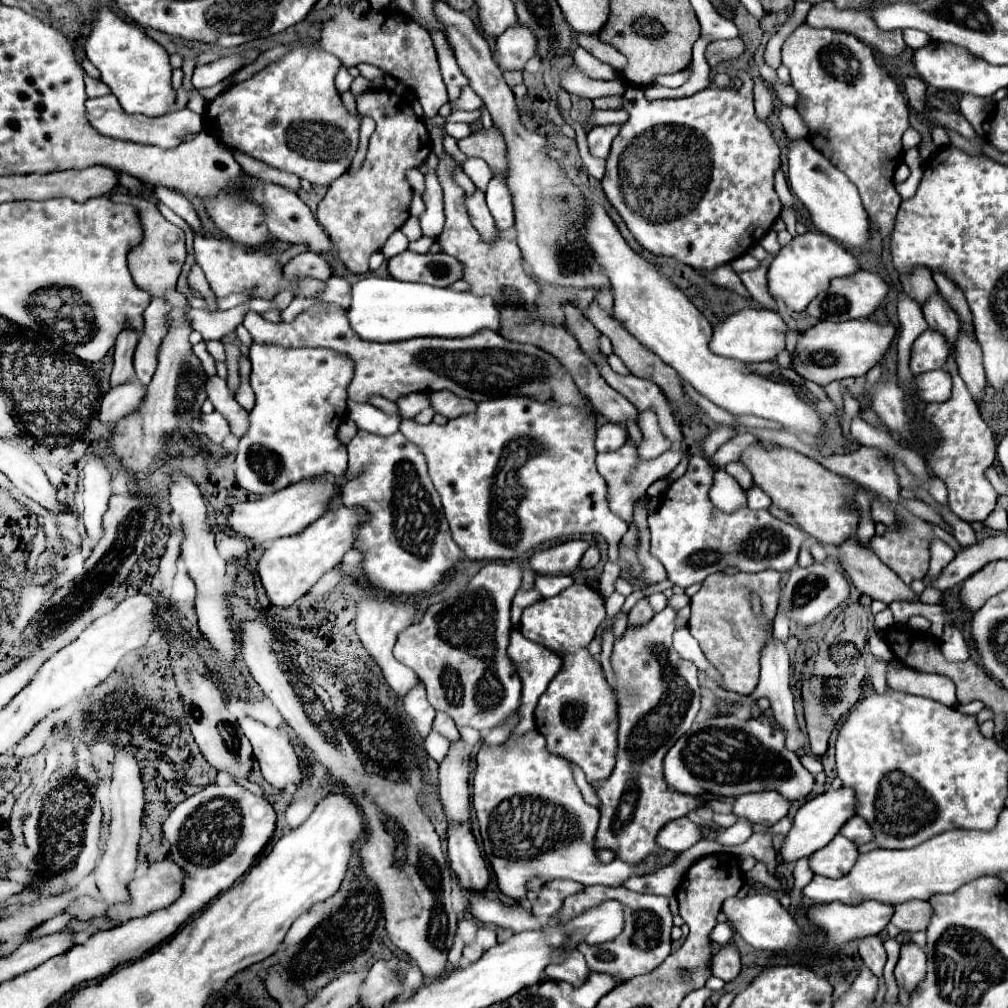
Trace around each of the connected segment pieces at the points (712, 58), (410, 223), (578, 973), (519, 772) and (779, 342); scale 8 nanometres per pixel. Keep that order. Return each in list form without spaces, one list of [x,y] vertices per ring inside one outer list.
[[[729,39],[729,41],[713,41],[705,49],[705,59],[709,59],[709,65],[715,67],[721,61],[729,61],[739,57],[745,51],[745,43],[741,39]]]
[[[409,217],[405,221],[405,225],[401,227],[401,231],[407,235],[409,241],[417,241],[421,237],[421,227],[419,227],[419,219],[417,217]]]
[[[573,951],[569,953],[569,957],[565,959],[565,963],[559,963],[559,965],[549,965],[545,969],[547,977],[549,979],[555,979],[555,981],[567,981],[567,983],[573,983],[573,985],[581,985],[585,981],[585,975],[589,975],[589,967],[585,963],[585,957],[579,953],[579,951]]]
[[[537,729],[515,737],[513,741],[505,741],[501,745],[483,745],[479,749],[473,777],[473,809],[479,821],[485,855],[493,867],[499,889],[515,901],[527,897],[527,883],[535,877],[539,877],[543,883],[555,879],[571,879],[583,885],[621,887],[627,879],[635,875],[641,877],[649,871],[659,869],[661,863],[659,855],[649,855],[639,865],[629,865],[621,859],[613,859],[609,865],[605,865],[597,859],[595,833],[599,823],[599,809],[589,807],[583,801],[583,795],[573,781],[571,763],[563,757],[551,755],[545,749],[545,739]]]
[[[743,309],[735,315],[729,315],[713,329],[709,347],[723,357],[731,357],[743,363],[761,363],[761,361],[773,361],[785,349],[785,335],[787,335],[787,325],[779,313],[767,309],[761,311]]]

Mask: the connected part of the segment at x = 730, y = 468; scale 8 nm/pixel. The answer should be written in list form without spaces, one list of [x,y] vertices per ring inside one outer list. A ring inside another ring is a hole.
[[[740,461],[729,463],[725,470],[738,481],[743,489],[747,490],[753,485],[751,473]]]

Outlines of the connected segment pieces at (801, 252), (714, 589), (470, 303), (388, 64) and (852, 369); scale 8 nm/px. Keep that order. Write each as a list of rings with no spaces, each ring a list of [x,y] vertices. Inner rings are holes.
[[[809,231],[805,235],[797,235],[789,245],[785,245],[771,261],[767,279],[769,293],[773,297],[781,297],[789,311],[805,311],[807,305],[821,293],[829,283],[837,277],[849,277],[859,271],[859,261],[853,253],[849,253],[841,243],[821,235],[819,231]]]
[[[779,571],[759,573],[737,573],[723,575],[713,573],[703,581],[703,587],[691,597],[691,619],[689,631],[699,641],[705,657],[723,675],[727,691],[755,691],[759,679],[759,657],[761,647],[773,627],[777,603],[779,603]],[[755,591],[763,601],[763,617],[755,617],[749,603],[749,593]]]
[[[365,277],[353,285],[351,309],[347,311],[351,329],[367,341],[405,341],[413,337],[469,337],[481,329],[501,331],[501,313],[489,297],[477,297],[455,289],[431,287],[425,283],[409,283],[393,277]]]
[[[351,5],[339,7],[339,11],[323,25],[319,43],[321,43],[321,47],[327,53],[333,53],[345,67],[357,67],[359,63],[369,63],[369,65],[379,67],[381,71],[385,71],[393,79],[401,81],[417,97],[417,101],[423,105],[425,117],[437,115],[439,107],[447,103],[447,89],[445,89],[445,83],[443,83],[443,77],[441,77],[441,71],[439,71],[437,53],[433,49],[431,35],[421,25],[417,25],[415,21],[405,19],[405,13],[399,11],[399,9],[391,9],[391,7],[379,9],[379,11],[377,9],[369,9],[365,15],[355,17]]]
[[[869,319],[845,323],[821,321],[799,337],[797,353],[793,355],[795,371],[819,385],[841,381],[845,377],[865,377],[867,371],[885,357],[895,339],[895,333],[897,331],[893,325],[879,325]]]

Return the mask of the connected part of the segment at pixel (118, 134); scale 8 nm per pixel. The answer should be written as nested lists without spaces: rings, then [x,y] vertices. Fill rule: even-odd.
[[[105,95],[99,99],[89,99],[87,101],[87,117],[91,121],[91,125],[107,137],[115,137],[115,139],[123,139],[123,141],[133,141],[133,143],[143,143],[143,145],[157,145],[161,149],[173,149],[179,143],[183,143],[183,139],[187,135],[195,135],[199,131],[203,131],[203,119],[201,115],[189,111],[189,109],[181,109],[181,111],[173,111],[167,113],[163,117],[151,117],[147,121],[145,115],[129,115],[123,111],[123,107],[119,105],[115,95]]]

